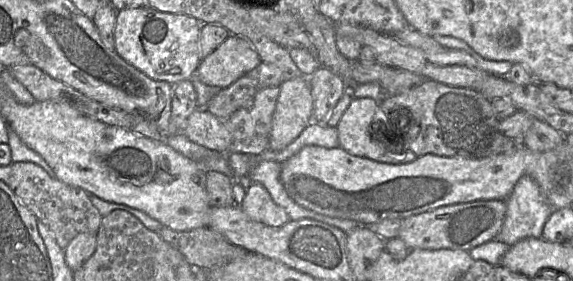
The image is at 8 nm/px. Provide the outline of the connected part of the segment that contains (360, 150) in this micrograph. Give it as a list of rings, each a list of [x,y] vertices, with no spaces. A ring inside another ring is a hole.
[[[354,98],[336,126],[339,147],[351,155],[382,163],[400,164],[417,158],[413,152],[405,149],[402,150],[403,141],[393,139],[391,135],[385,137],[385,141],[383,137],[380,137],[378,110],[381,110],[378,101],[371,98]]]

